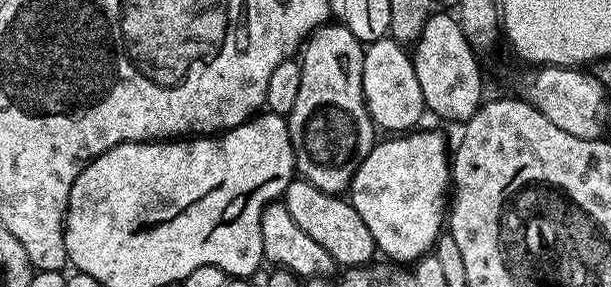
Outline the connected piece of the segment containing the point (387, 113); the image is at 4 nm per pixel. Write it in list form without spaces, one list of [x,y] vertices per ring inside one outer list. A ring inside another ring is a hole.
[[[391,36],[373,41],[365,48],[364,99],[368,102],[368,111],[372,114],[373,122],[381,130],[392,129],[388,131],[400,135],[405,131],[415,130],[421,124],[420,116],[426,113],[426,104],[411,56],[404,51],[392,53],[392,49],[394,50],[394,42]]]

